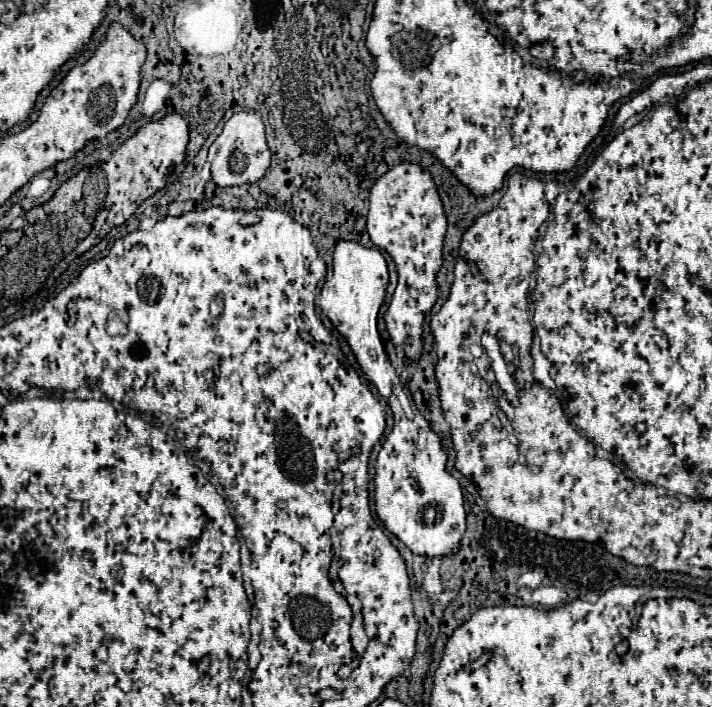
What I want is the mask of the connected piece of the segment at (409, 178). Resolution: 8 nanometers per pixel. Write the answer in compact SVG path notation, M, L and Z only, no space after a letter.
M401 163L377 179L369 195L367 231L371 241L385 249L397 263L399 285L385 313L385 327L395 347L405 353L405 359L417 363L423 353L423 323L425 315L437 301L435 275L441 269L443 237L447 217L439 199L437 187L425 167Z

